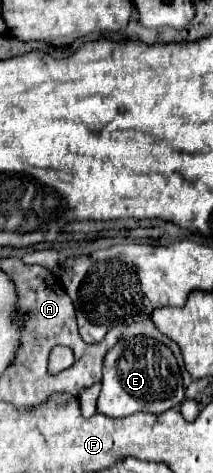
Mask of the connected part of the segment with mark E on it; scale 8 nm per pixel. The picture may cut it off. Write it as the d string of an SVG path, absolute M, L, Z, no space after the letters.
M132 336L122 338L104 358L104 376L102 392L98 398L98 412L110 418L124 418L136 412L160 414L184 400L184 386L178 362L172 350L150 338L150 336Z

